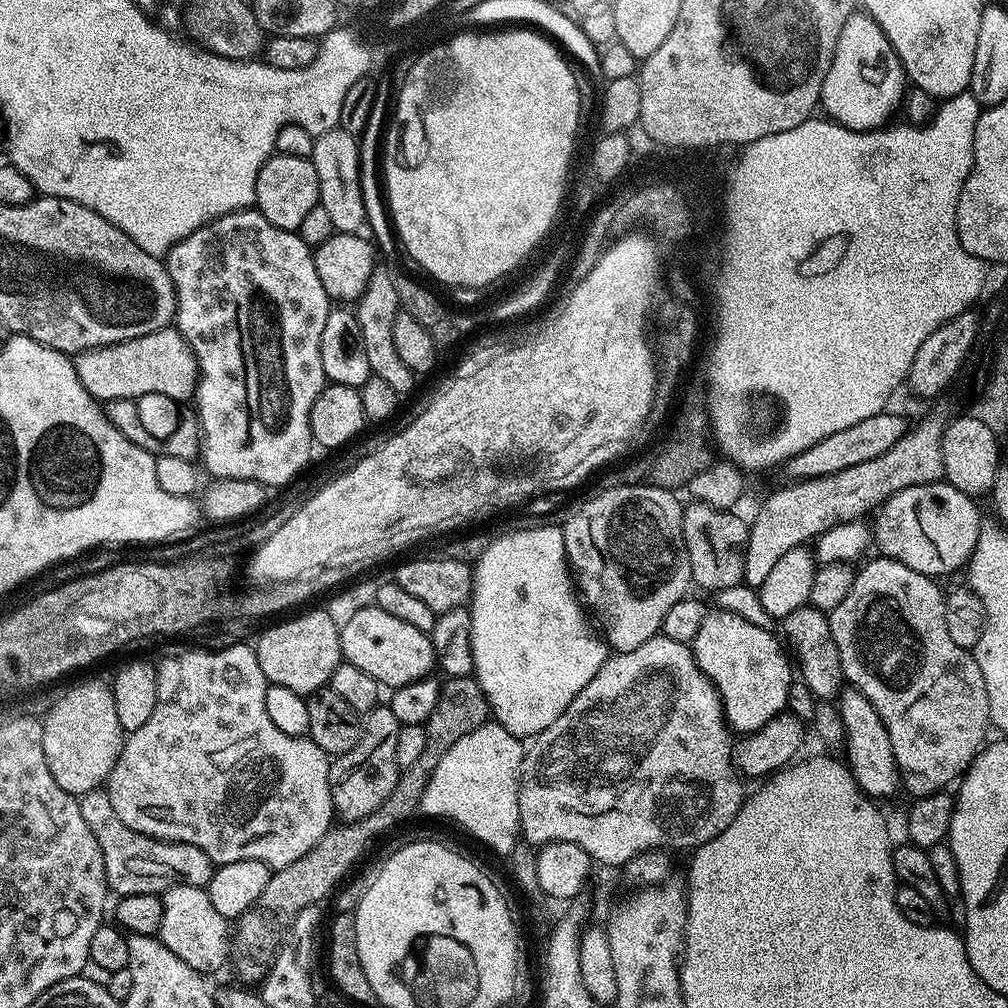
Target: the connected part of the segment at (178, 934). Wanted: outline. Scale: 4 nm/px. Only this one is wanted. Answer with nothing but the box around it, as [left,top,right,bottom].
[158,883,230,974]

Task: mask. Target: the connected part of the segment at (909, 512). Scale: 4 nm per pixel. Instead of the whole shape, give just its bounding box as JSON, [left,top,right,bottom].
[874,482,982,578]

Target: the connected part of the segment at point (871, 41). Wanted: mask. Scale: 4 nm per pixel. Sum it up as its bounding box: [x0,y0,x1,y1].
[819,10,905,132]

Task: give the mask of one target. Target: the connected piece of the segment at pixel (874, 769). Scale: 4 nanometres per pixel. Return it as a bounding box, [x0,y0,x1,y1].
[838,686,902,798]

